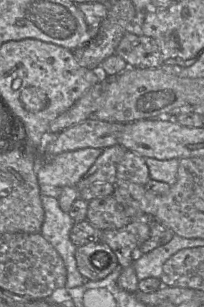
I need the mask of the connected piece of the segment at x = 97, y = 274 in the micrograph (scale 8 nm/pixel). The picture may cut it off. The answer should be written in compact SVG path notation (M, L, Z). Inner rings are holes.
M102 243L78 246L75 251L77 269L86 280L102 280L119 265L112 249Z

